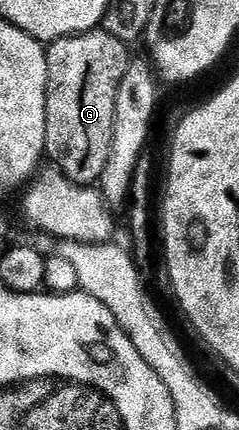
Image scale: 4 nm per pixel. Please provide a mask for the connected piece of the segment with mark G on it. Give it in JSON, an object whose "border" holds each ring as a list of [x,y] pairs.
{"border":[[[101,29],[86,31],[82,35],[69,35],[67,39],[58,39],[46,47],[46,60],[48,61],[48,85],[46,86],[46,154],[45,158],[53,166],[64,173],[73,183],[81,187],[88,187],[97,184],[104,173],[104,165],[108,165],[108,153],[112,145],[112,133],[114,132],[114,110],[116,109],[116,93],[120,89],[120,81],[128,69],[132,58],[131,48],[121,43],[116,37]]]}

